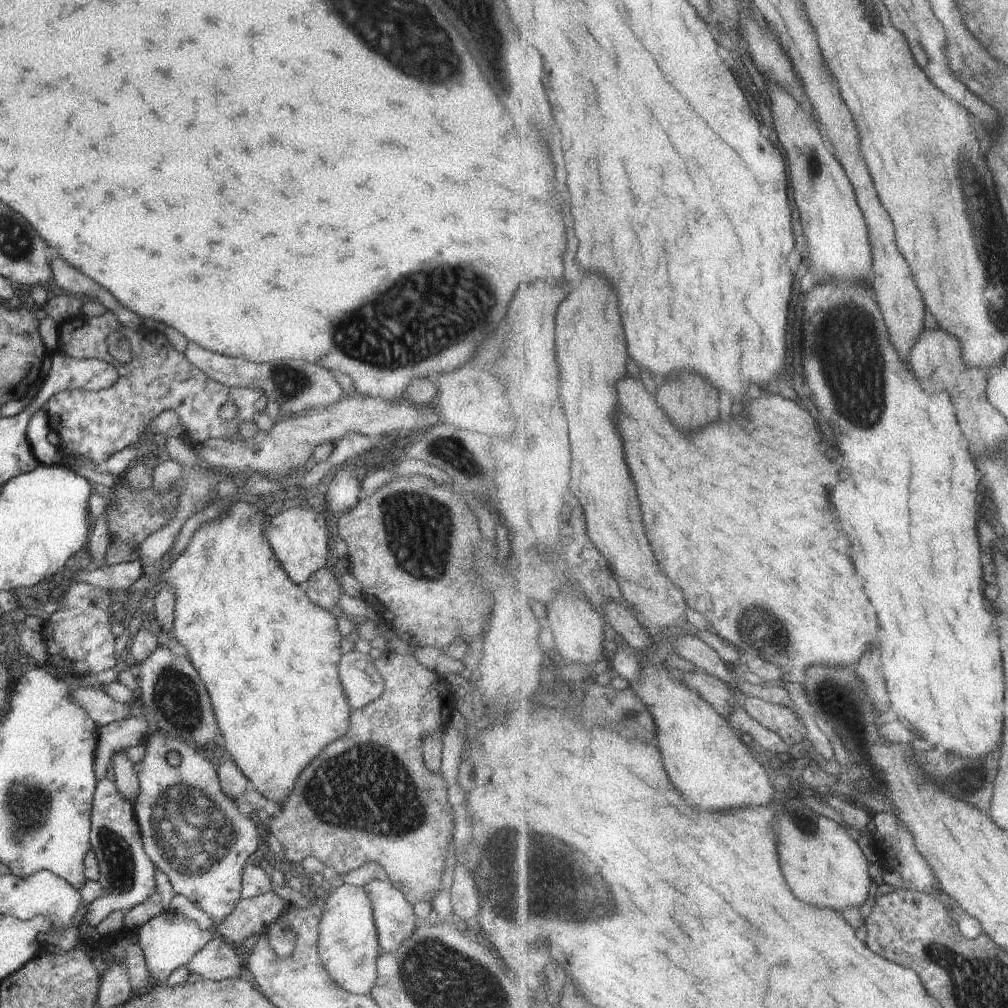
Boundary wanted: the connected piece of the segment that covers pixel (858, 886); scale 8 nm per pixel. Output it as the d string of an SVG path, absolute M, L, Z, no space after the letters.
M790 791L788 798L782 802L775 800L778 804L778 822L776 822L776 832L780 834L780 856L784 864L784 874L788 876L788 884L792 884L792 890L800 900L808 904L816 904L822 908L832 908L838 912L844 912L848 908L858 908L864 906L872 894L874 882L870 874L870 864L859 840L854 840L848 833L847 827L835 822L834 819L827 818L804 804L804 793L801 791Z

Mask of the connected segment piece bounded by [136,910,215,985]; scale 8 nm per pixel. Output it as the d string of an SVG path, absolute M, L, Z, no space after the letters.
M165 910L154 915L136 931L138 946L144 954L153 985L166 983L172 972L186 966L215 935L213 930L202 929L194 920L178 914L174 910Z

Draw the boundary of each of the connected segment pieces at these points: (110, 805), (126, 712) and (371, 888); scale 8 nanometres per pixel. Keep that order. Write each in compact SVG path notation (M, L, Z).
M109 776L96 782L91 810L90 830L91 853L97 856L104 896L94 900L89 906L83 924L96 928L112 912L128 912L134 906L146 902L154 892L156 868L146 852L140 836L133 804L122 798L117 786Z
M74 684L70 696L76 704L80 704L80 708L83 708L84 712L87 712L99 727L135 716L140 710L139 706L116 702L100 687L83 687L80 684Z
M371 880L362 886L368 892L378 944L382 952L396 952L420 923L412 910L413 904L390 881Z

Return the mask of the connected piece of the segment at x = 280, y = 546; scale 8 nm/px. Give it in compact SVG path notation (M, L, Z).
M299 506L278 508L276 512L273 512L270 524L265 528L265 538L276 556L276 560L288 578L294 584L303 587L310 576L326 564L328 551L331 550L328 533L326 518L318 510L312 512L312 510L304 510Z

